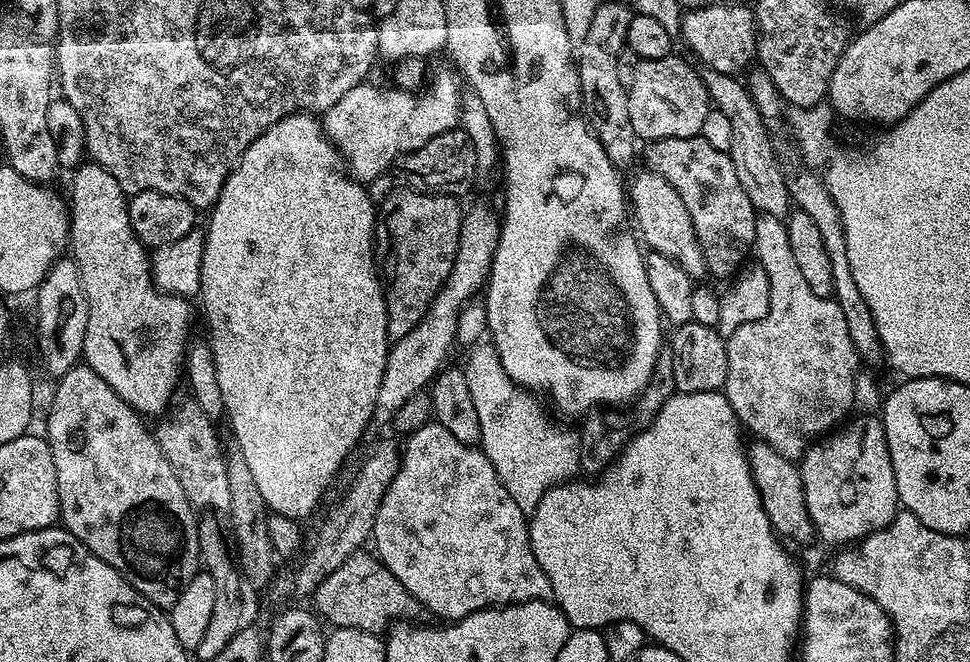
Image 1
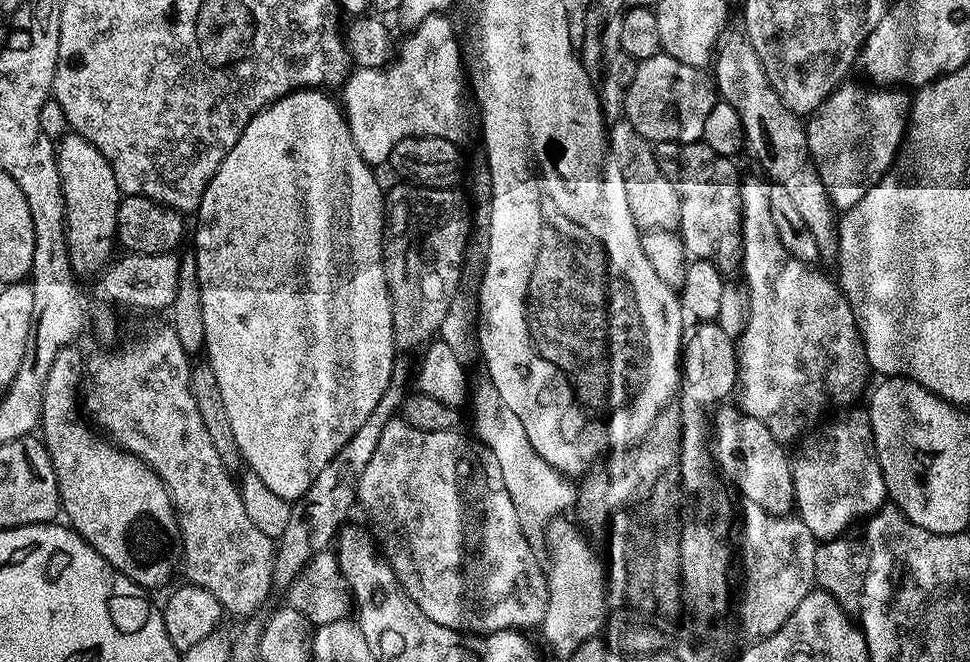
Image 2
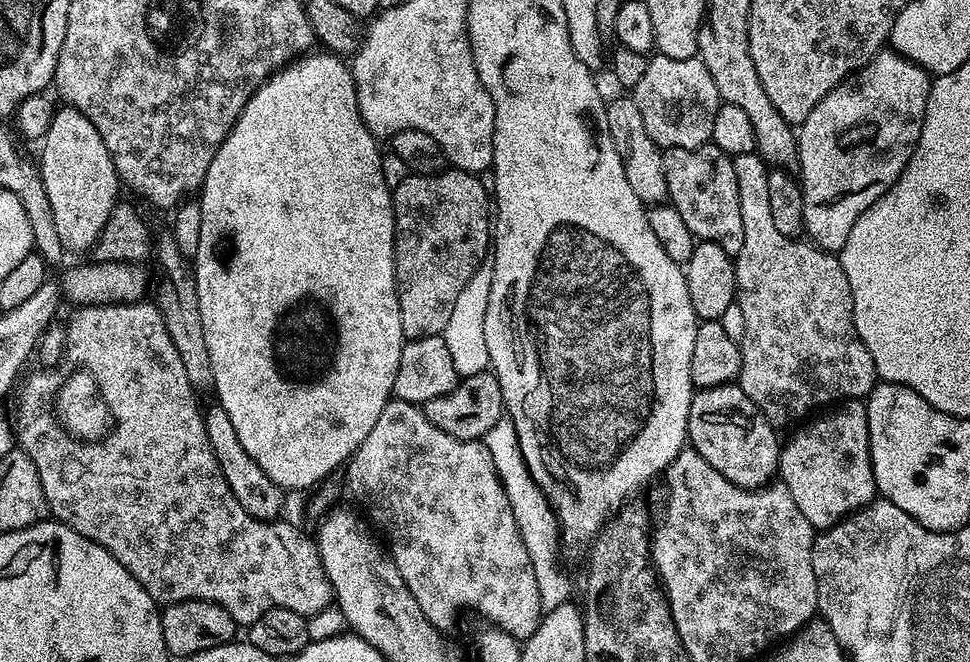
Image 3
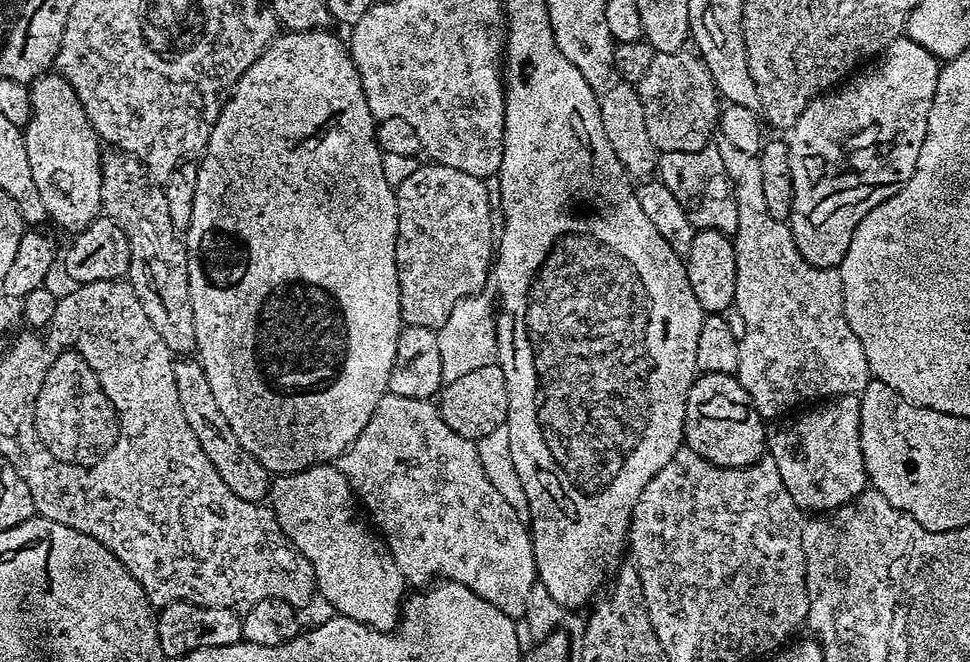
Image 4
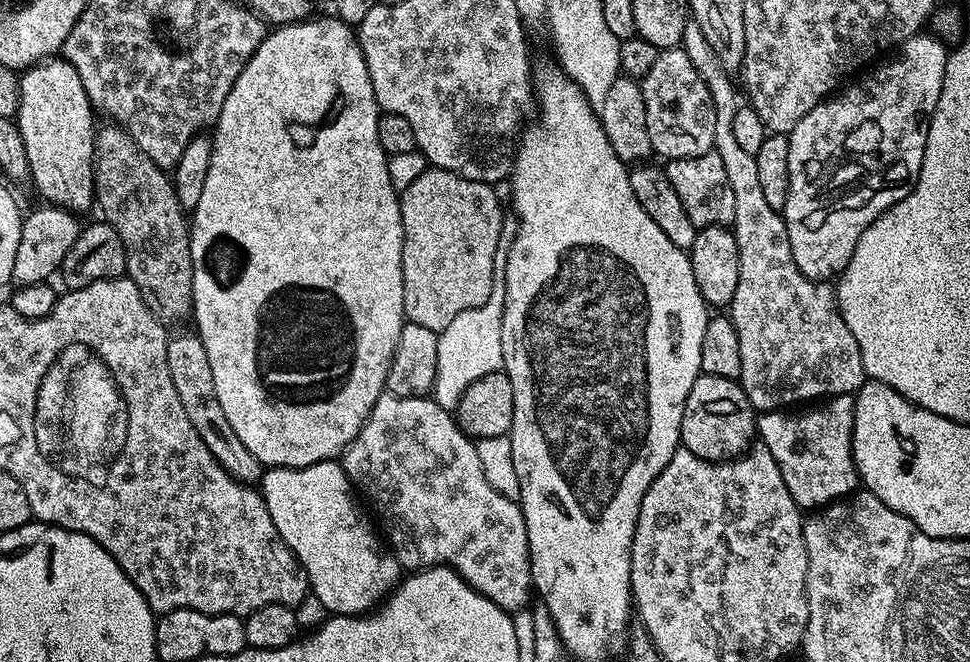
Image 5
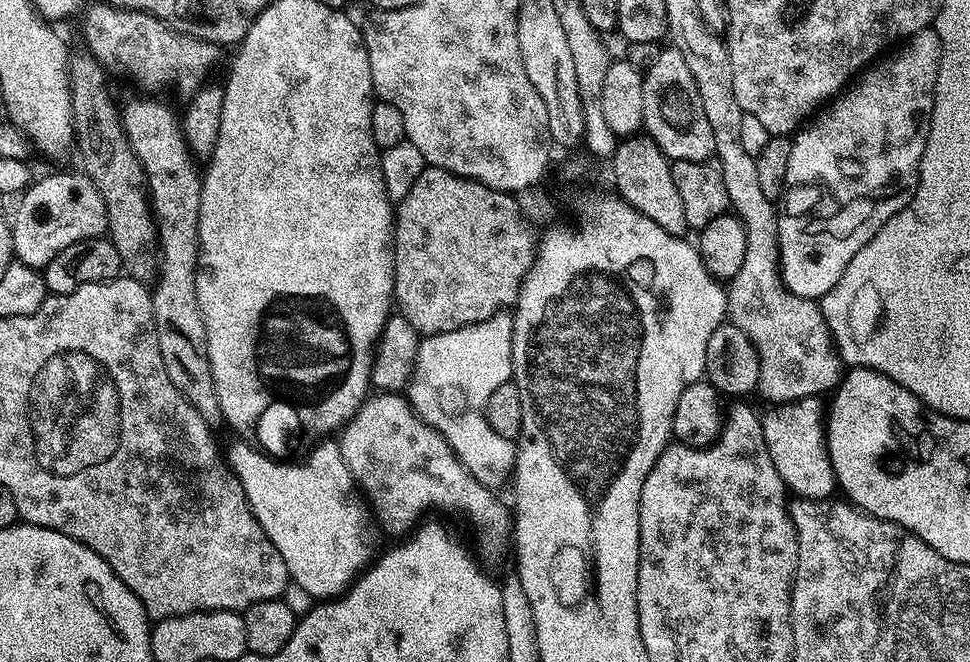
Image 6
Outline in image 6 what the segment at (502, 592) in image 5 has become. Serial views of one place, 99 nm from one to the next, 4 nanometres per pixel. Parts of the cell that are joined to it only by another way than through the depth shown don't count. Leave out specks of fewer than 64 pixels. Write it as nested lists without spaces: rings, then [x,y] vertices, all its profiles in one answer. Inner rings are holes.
[[[380,392],[369,395],[363,406],[348,419],[338,436],[340,453],[356,481],[359,491],[366,497],[379,527],[392,536],[403,537],[421,523],[427,512],[457,512],[468,519],[476,544],[480,547],[481,561],[500,560],[510,552],[510,537],[514,524],[510,512],[504,509],[497,493],[478,480],[463,461],[456,456],[450,442],[437,428],[430,425],[408,403],[407,395]]]

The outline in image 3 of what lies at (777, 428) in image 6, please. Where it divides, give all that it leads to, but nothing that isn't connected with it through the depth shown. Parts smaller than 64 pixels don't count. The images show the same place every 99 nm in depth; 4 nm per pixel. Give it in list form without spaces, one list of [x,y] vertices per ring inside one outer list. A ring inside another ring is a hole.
[[[863,399],[846,400],[828,411],[832,410],[833,412],[828,412],[825,416],[818,417],[817,420],[809,419],[807,423],[800,426],[805,426],[805,428],[797,427],[795,429],[797,432],[786,440],[780,449],[779,479],[786,486],[786,490],[790,490],[790,498],[798,502],[798,510],[806,514],[806,522],[810,522],[816,530],[831,528],[833,524],[839,524],[841,520],[851,516],[858,509],[865,508],[878,496],[870,458],[867,403]]]

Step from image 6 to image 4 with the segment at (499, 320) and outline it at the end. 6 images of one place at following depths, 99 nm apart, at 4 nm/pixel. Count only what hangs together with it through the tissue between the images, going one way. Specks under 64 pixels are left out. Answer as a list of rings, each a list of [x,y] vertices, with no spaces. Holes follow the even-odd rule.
[[[486,286],[481,292],[462,298],[450,318],[438,329],[438,350],[442,353],[442,374],[445,381],[461,378],[479,367],[493,363],[496,354],[496,312],[498,293],[495,287]]]

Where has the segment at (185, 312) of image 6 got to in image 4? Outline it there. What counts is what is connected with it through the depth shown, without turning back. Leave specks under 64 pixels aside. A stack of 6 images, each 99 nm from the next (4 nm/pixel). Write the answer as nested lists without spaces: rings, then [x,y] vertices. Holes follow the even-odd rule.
[[[194,358],[177,359],[174,362],[174,378],[186,422],[190,423],[202,450],[221,475],[226,488],[234,491],[243,501],[261,503],[271,491],[272,474],[238,441],[237,434],[231,429],[230,422],[214,399],[214,392],[206,379],[204,367]]]

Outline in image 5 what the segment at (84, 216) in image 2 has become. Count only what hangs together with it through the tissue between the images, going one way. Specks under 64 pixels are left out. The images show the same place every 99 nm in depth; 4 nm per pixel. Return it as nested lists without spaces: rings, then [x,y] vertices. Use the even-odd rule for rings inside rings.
[[[49,58],[23,69],[20,101],[15,114],[16,127],[26,145],[30,162],[30,184],[40,191],[41,201],[83,214],[94,204],[92,159],[97,125],[92,124],[94,109],[78,78],[78,70],[63,58]]]

